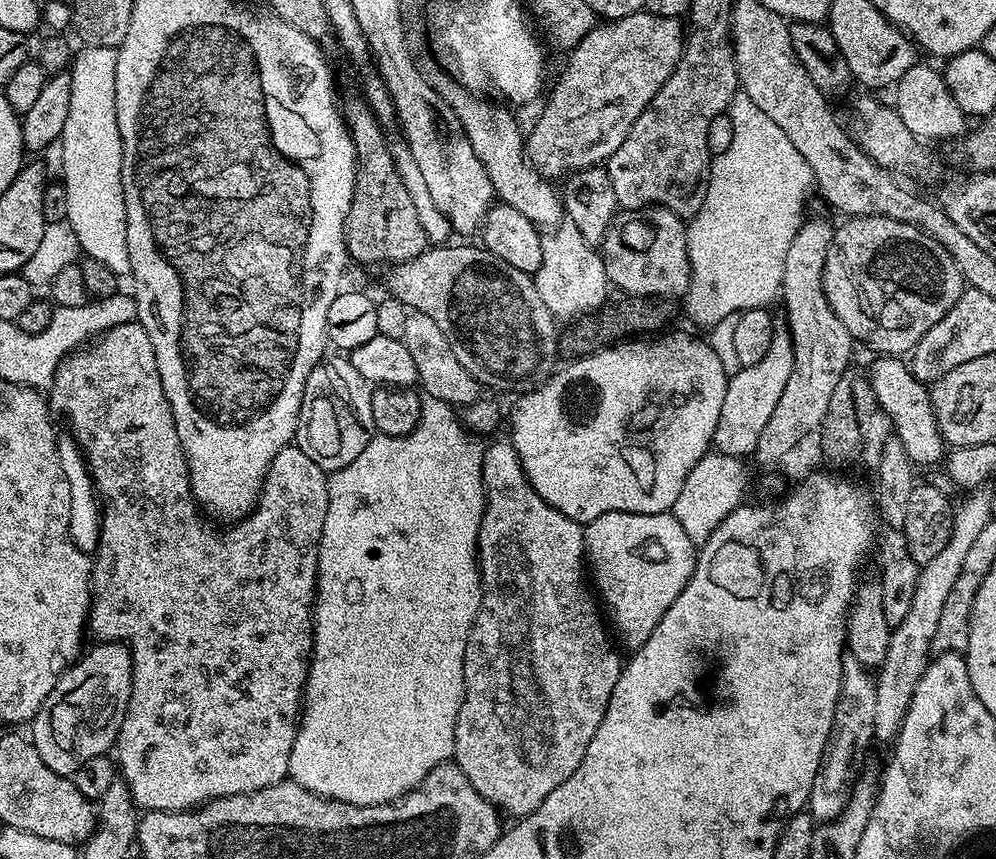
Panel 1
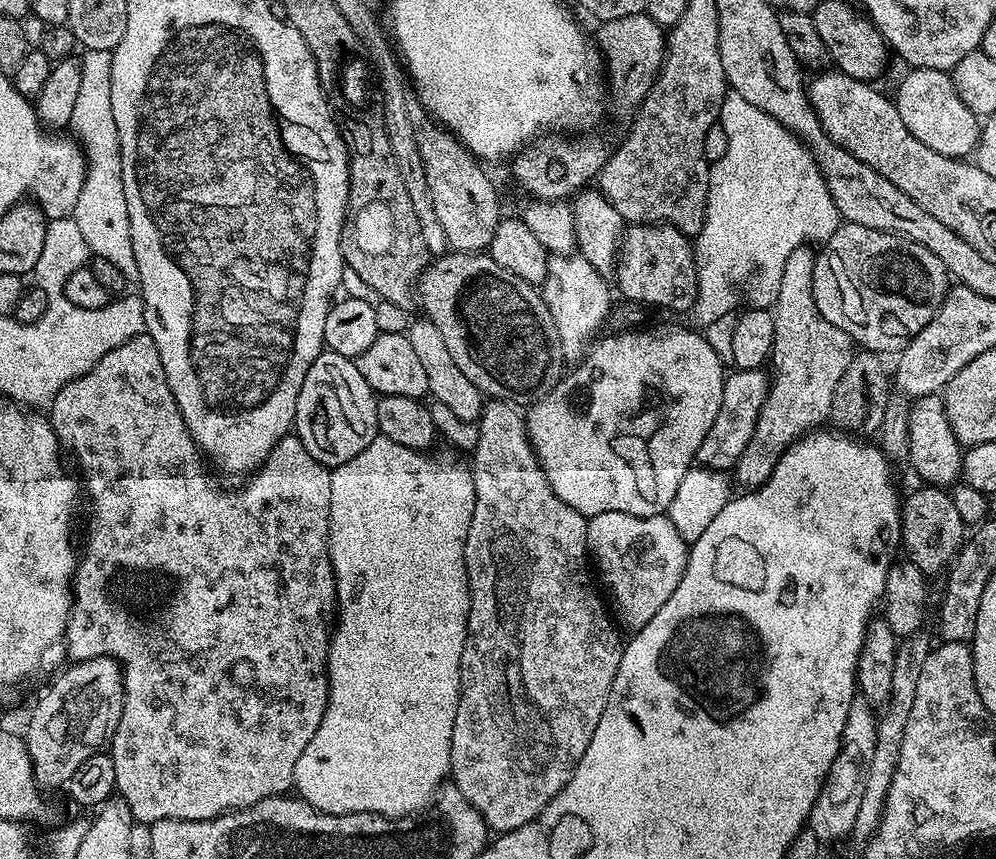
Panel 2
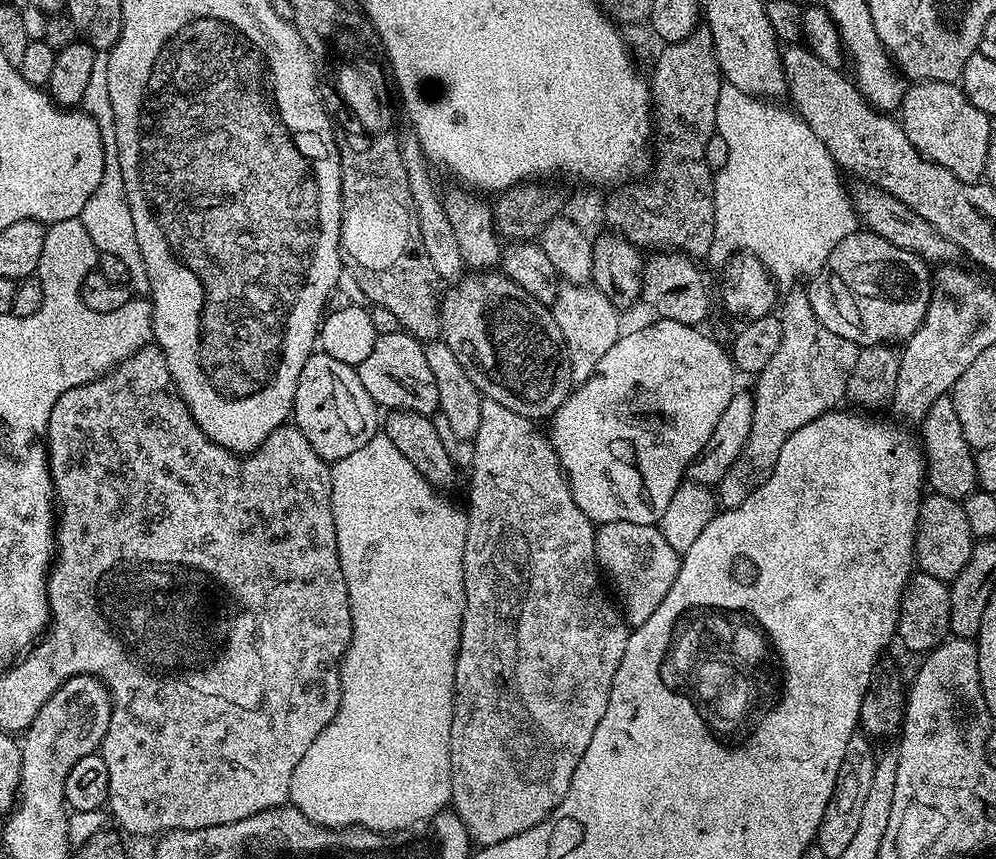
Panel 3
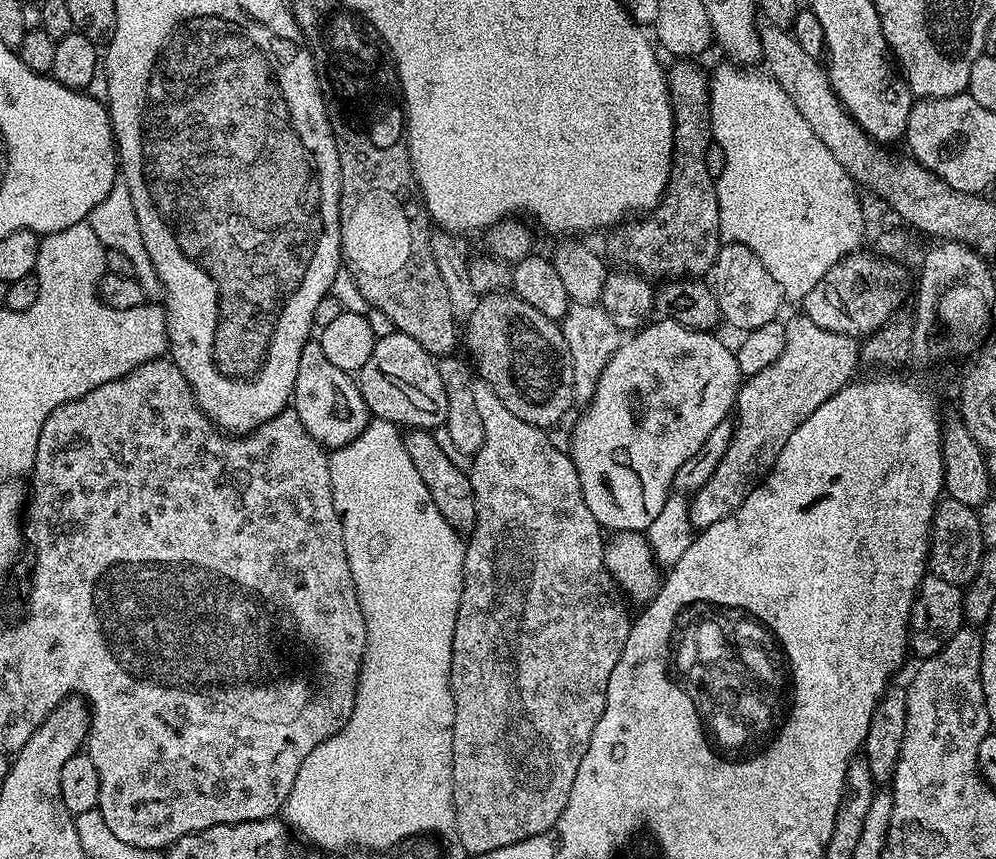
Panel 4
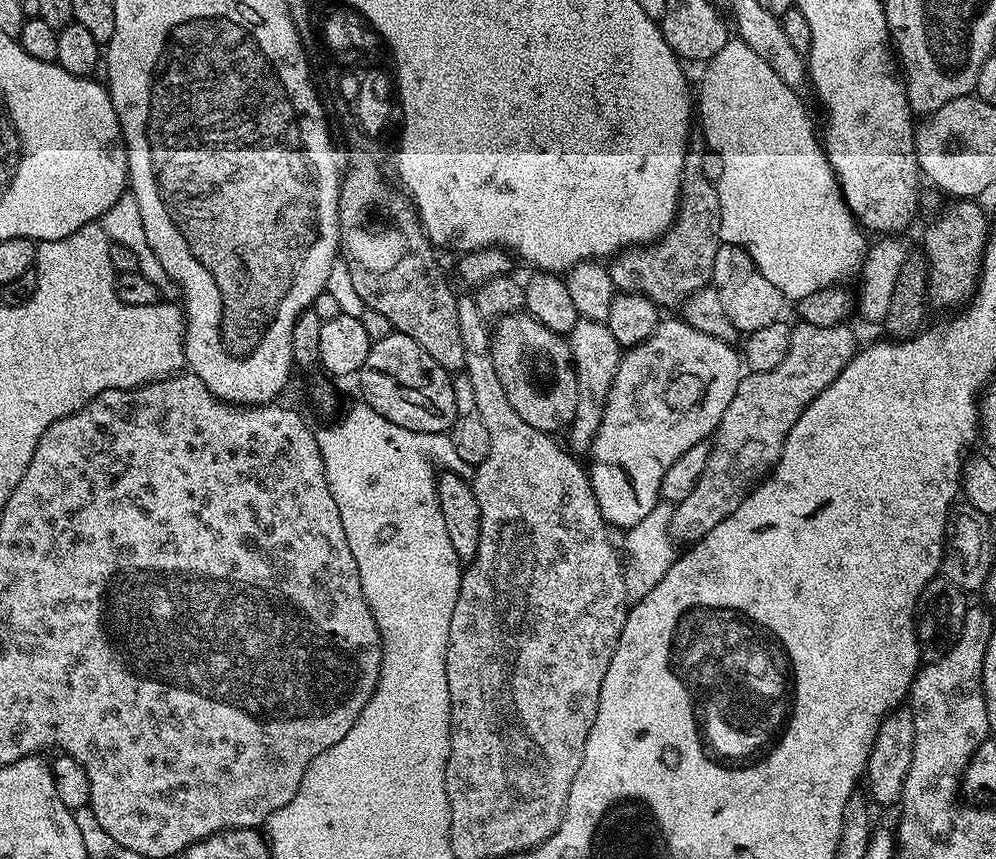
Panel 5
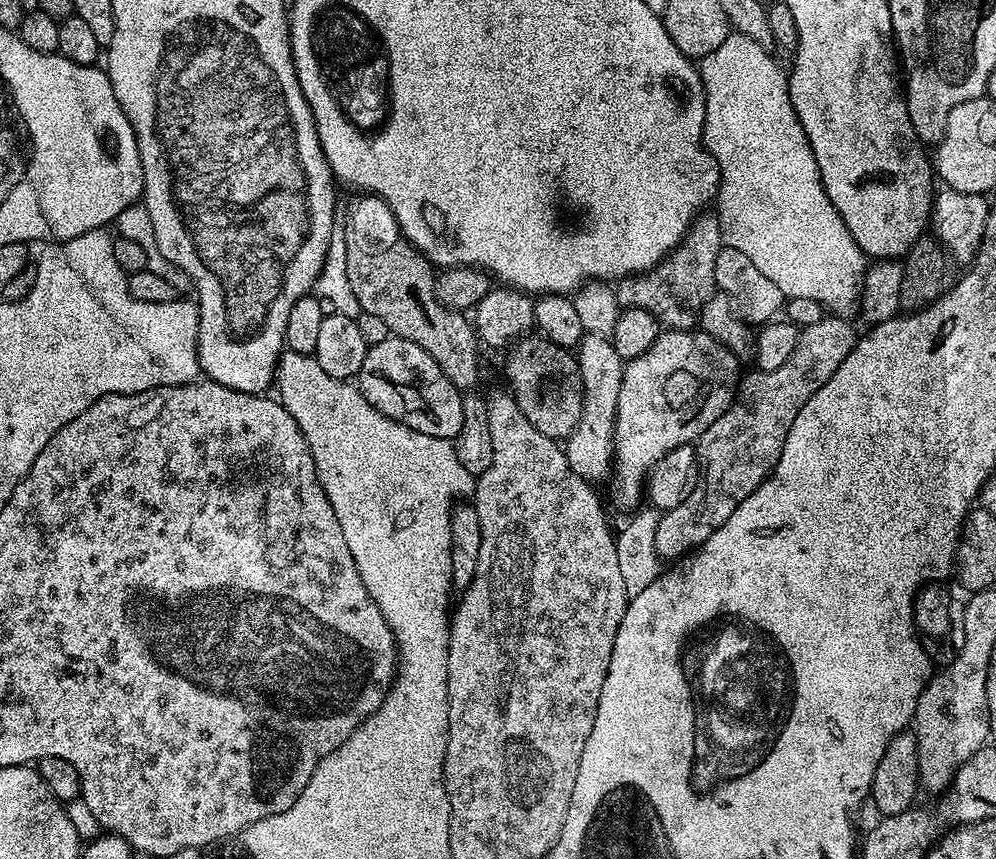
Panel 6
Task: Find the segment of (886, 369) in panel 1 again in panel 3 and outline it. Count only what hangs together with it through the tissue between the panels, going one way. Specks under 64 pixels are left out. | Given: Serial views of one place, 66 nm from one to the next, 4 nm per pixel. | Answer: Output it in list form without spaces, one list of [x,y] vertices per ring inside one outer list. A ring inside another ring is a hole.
[[[951,395],[939,396],[931,404],[919,428],[924,449],[927,487],[932,487],[929,489],[935,495],[964,501],[978,488],[976,458],[972,445],[966,442],[966,434],[962,434],[962,422],[958,422],[958,413],[954,411]]]

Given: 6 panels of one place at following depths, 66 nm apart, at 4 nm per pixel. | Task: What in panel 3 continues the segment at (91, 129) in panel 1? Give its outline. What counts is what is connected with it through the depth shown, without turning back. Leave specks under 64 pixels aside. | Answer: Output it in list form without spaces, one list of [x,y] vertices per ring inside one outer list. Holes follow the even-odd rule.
[[[98,54],[94,58],[94,68],[90,73],[90,82],[86,85],[82,108],[94,118],[94,122],[100,128],[100,137],[104,143],[104,169],[102,170],[102,182],[98,182],[98,190],[94,190],[94,194],[90,194],[78,219],[82,222],[82,226],[86,226],[86,234],[90,234],[90,242],[94,242],[97,253],[114,254],[123,261],[129,274],[127,283],[130,285],[131,291],[137,297],[147,297],[150,293],[150,278],[146,274],[146,266],[142,262],[142,250],[138,250],[138,238],[134,238],[134,218],[130,214],[128,195],[122,182],[122,166],[118,158],[114,128],[114,106],[110,106],[107,55]]]

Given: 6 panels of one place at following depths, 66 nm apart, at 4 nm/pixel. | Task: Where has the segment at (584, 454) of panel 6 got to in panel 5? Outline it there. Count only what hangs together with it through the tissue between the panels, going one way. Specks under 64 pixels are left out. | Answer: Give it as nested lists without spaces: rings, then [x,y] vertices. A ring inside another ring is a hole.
[[[598,320],[576,321],[572,331],[566,336],[569,343],[578,346],[580,342],[592,343],[592,352],[573,351],[572,365],[576,367],[576,381],[578,382],[578,406],[576,416],[566,429],[566,444],[573,453],[587,453],[596,442],[600,432],[600,423],[604,417],[604,407],[610,394],[610,386],[614,382],[614,374],[620,365],[622,349],[618,342],[614,342],[614,334],[610,334],[607,323]]]

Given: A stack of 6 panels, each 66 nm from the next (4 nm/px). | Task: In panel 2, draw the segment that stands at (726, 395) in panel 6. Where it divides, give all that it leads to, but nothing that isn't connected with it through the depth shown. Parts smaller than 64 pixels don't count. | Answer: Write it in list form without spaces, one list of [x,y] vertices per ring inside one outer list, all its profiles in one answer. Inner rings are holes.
[[[648,328],[645,332],[624,332],[621,336],[606,336],[587,353],[589,356],[580,368],[574,369],[573,372],[571,369],[549,396],[527,409],[528,437],[536,457],[540,459],[542,470],[548,475],[548,481],[558,494],[558,498],[562,498],[566,506],[578,510],[578,514],[582,514],[585,518],[607,512],[621,512],[635,516],[663,516],[667,513],[670,502],[674,502],[674,494],[678,491],[682,478],[686,478],[688,469],[693,467],[698,446],[702,446],[702,438],[706,438],[710,426],[714,426],[714,418],[718,418],[718,406],[722,406],[726,366],[719,360],[718,354],[711,349],[706,336],[699,331],[691,332],[688,328]]]

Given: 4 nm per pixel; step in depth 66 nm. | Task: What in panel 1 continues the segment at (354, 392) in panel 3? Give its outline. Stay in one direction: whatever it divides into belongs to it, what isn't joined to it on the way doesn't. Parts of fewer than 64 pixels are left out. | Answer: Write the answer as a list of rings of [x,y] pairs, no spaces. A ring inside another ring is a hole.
[[[332,355],[317,364],[310,374],[308,385],[302,394],[299,426],[294,437],[297,447],[329,474],[354,462],[375,433],[371,406],[373,389],[362,378],[362,374],[354,370],[351,359],[344,357],[343,360],[340,357],[343,355]]]

